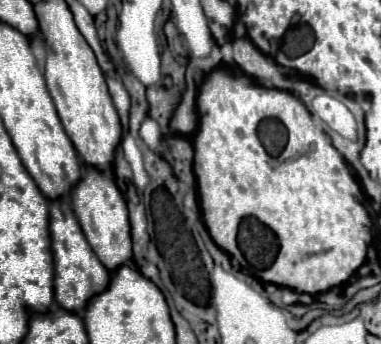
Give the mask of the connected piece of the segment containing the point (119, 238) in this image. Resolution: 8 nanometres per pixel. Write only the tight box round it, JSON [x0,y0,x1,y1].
[71,167,133,273]

